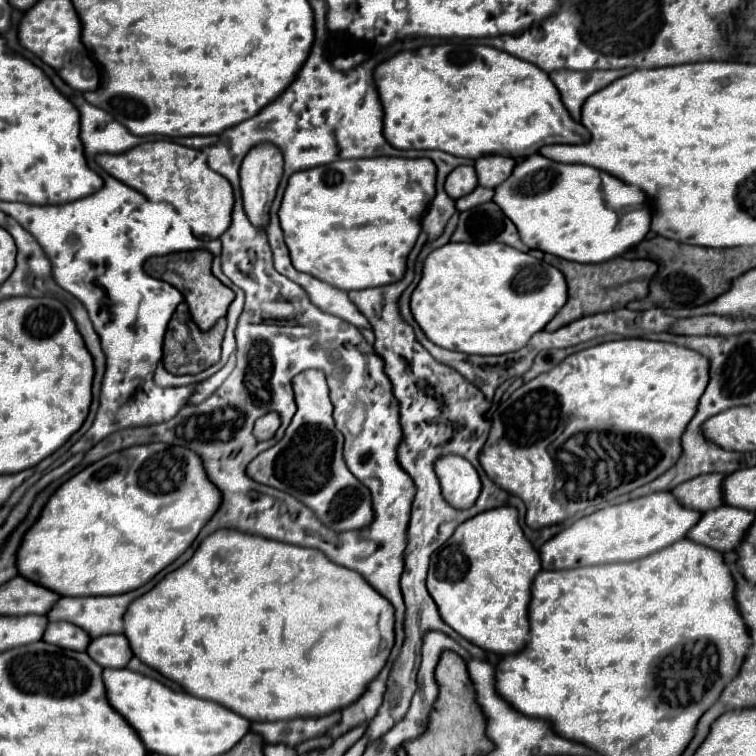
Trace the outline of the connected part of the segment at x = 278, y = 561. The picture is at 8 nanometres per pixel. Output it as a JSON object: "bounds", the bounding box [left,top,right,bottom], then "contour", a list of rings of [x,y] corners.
{"bounds":[124,531,394,723],"contour":[[[218,531],[212,537],[206,537],[194,553],[194,557],[180,569],[166,575],[152,591],[138,597],[124,615],[124,633],[130,641],[130,647],[136,657],[140,657],[146,665],[160,671],[164,677],[180,683],[188,693],[200,699],[216,701],[224,705],[226,709],[260,723],[272,723],[272,721],[284,721],[284,719],[308,719],[308,717],[320,717],[328,715],[338,709],[346,709],[352,703],[360,699],[364,693],[364,687],[384,669],[390,649],[394,643],[394,607],[384,599],[360,573],[346,569],[342,565],[332,563],[322,551],[298,547],[298,545],[286,545],[280,541],[270,541],[258,535],[246,535],[240,531]]]}

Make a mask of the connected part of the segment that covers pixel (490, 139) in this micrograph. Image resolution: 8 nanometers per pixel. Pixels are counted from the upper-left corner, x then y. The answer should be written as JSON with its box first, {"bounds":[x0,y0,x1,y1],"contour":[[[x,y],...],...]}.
{"bounds":[374,43,590,159],"contour":[[[444,43],[402,51],[376,67],[374,83],[384,105],[384,137],[396,149],[438,149],[466,159],[480,159],[478,155],[526,159],[542,145],[590,141],[588,129],[568,115],[548,73],[494,47]]]}

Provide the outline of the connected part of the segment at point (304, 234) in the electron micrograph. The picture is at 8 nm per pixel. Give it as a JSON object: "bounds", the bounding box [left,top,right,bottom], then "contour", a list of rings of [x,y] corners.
{"bounds":[278,159,436,291],"contour":[[[342,159],[340,163],[328,163],[294,173],[288,179],[282,207],[278,211],[294,269],[342,291],[396,283],[396,279],[404,277],[406,259],[422,231],[422,215],[434,195],[436,165],[430,159]]]}

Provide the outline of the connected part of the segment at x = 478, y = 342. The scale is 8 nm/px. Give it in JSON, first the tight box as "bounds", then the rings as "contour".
{"bounds":[412,243,568,355],"contour":[[[446,243],[424,261],[422,279],[412,293],[412,313],[428,339],[438,347],[468,355],[504,355],[522,349],[564,307],[566,299],[568,287],[564,275],[542,259],[504,243]]]}

